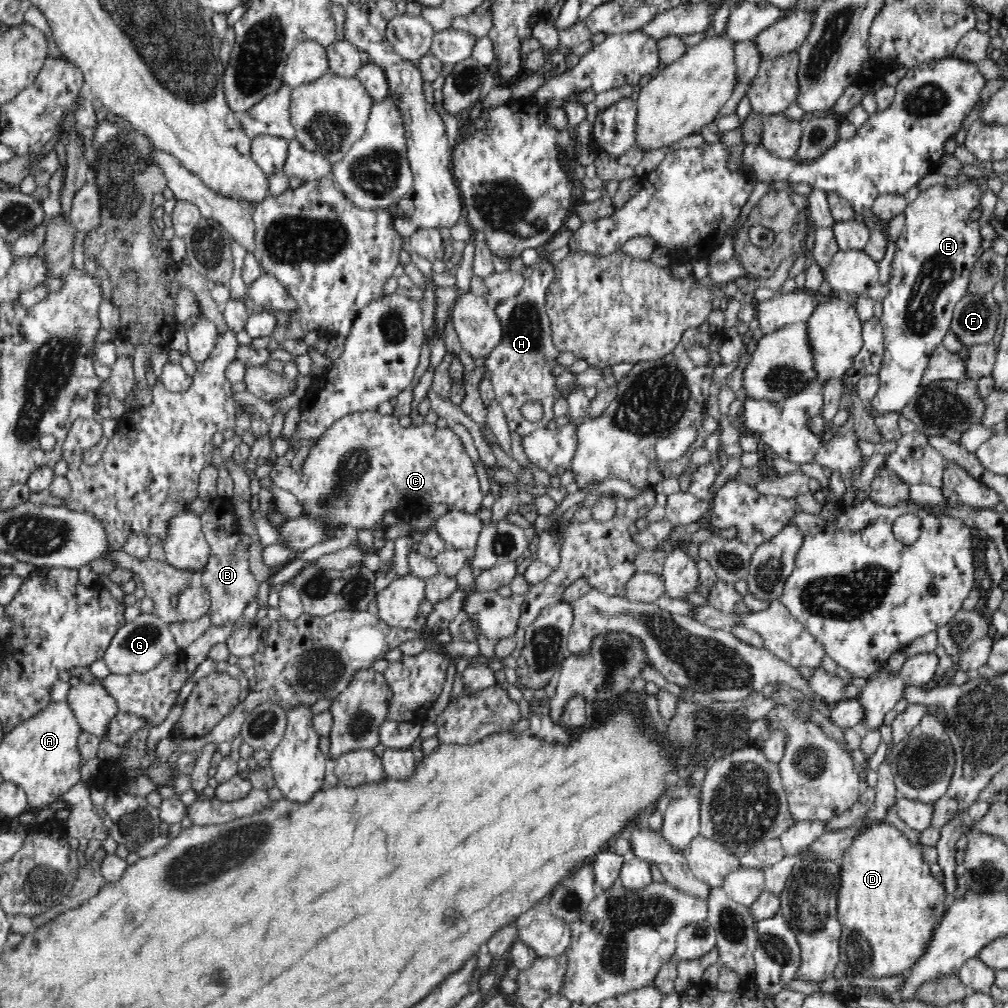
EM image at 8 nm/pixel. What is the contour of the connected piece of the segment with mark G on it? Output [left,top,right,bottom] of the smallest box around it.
[101,612,178,674]

